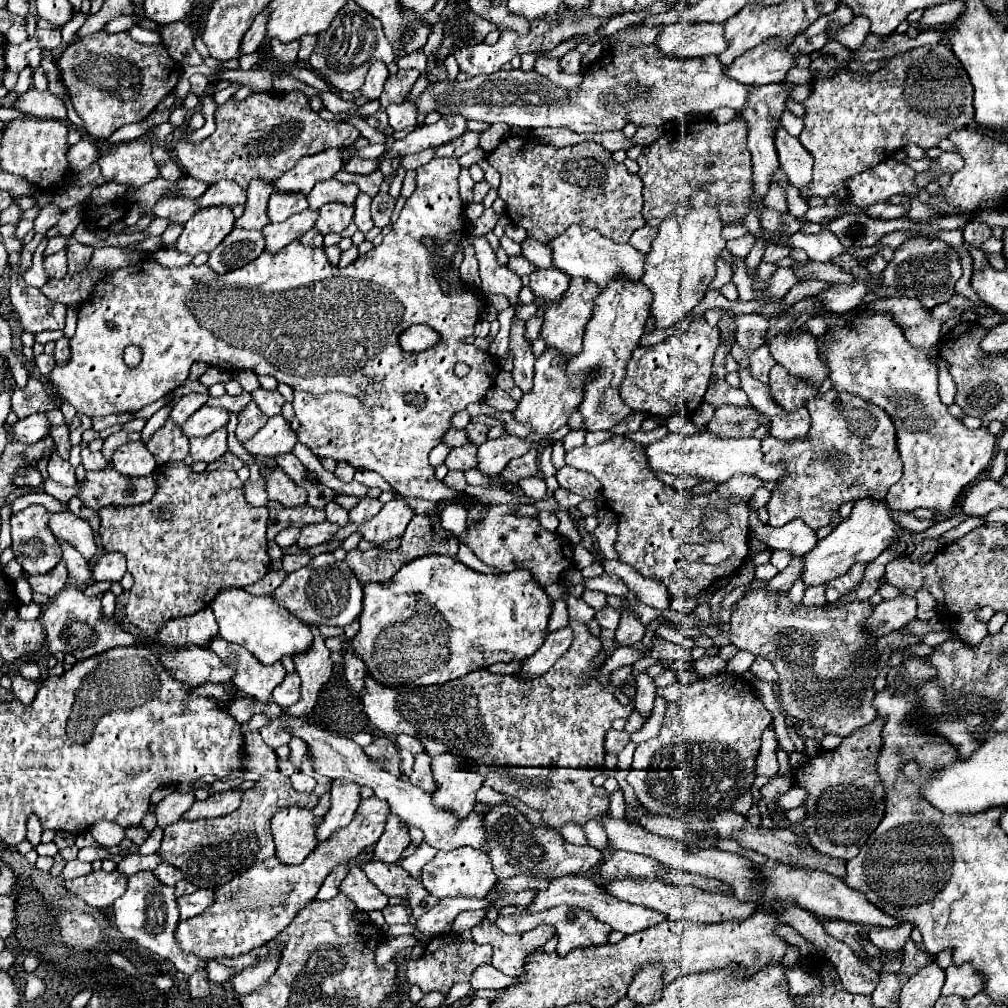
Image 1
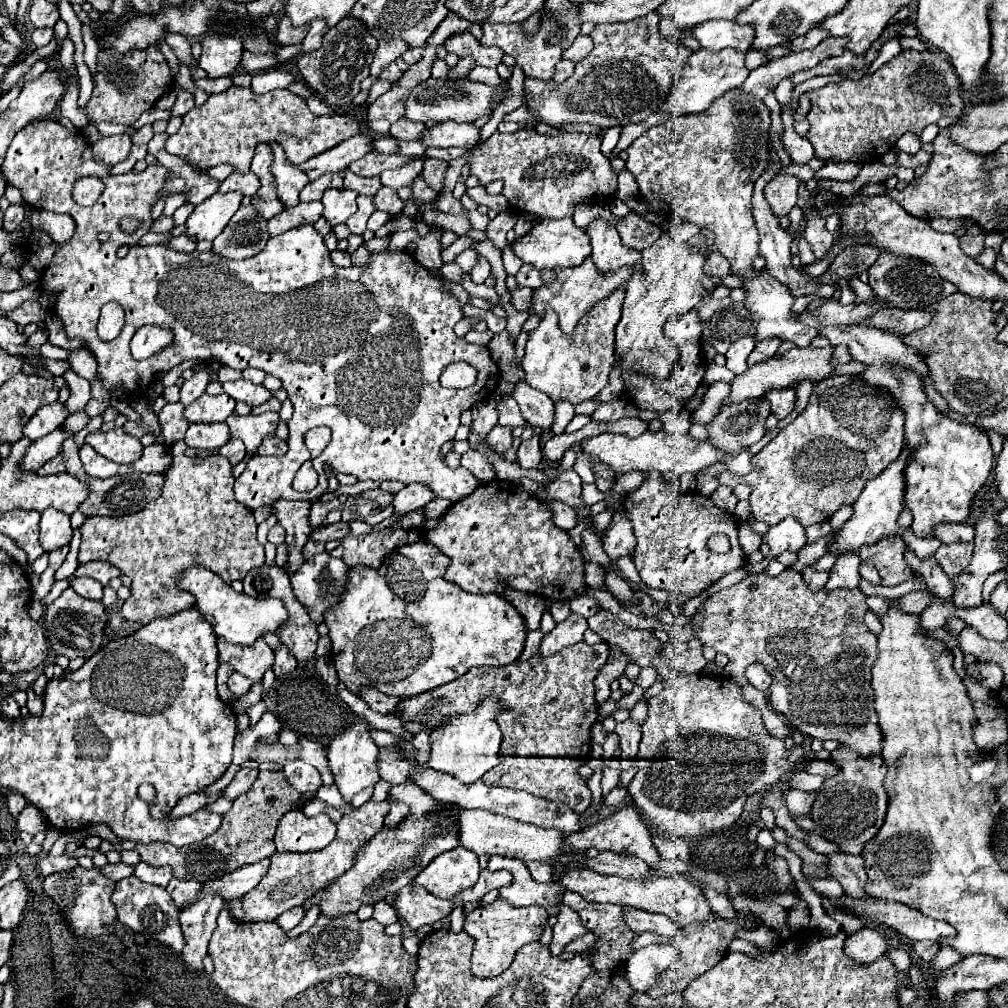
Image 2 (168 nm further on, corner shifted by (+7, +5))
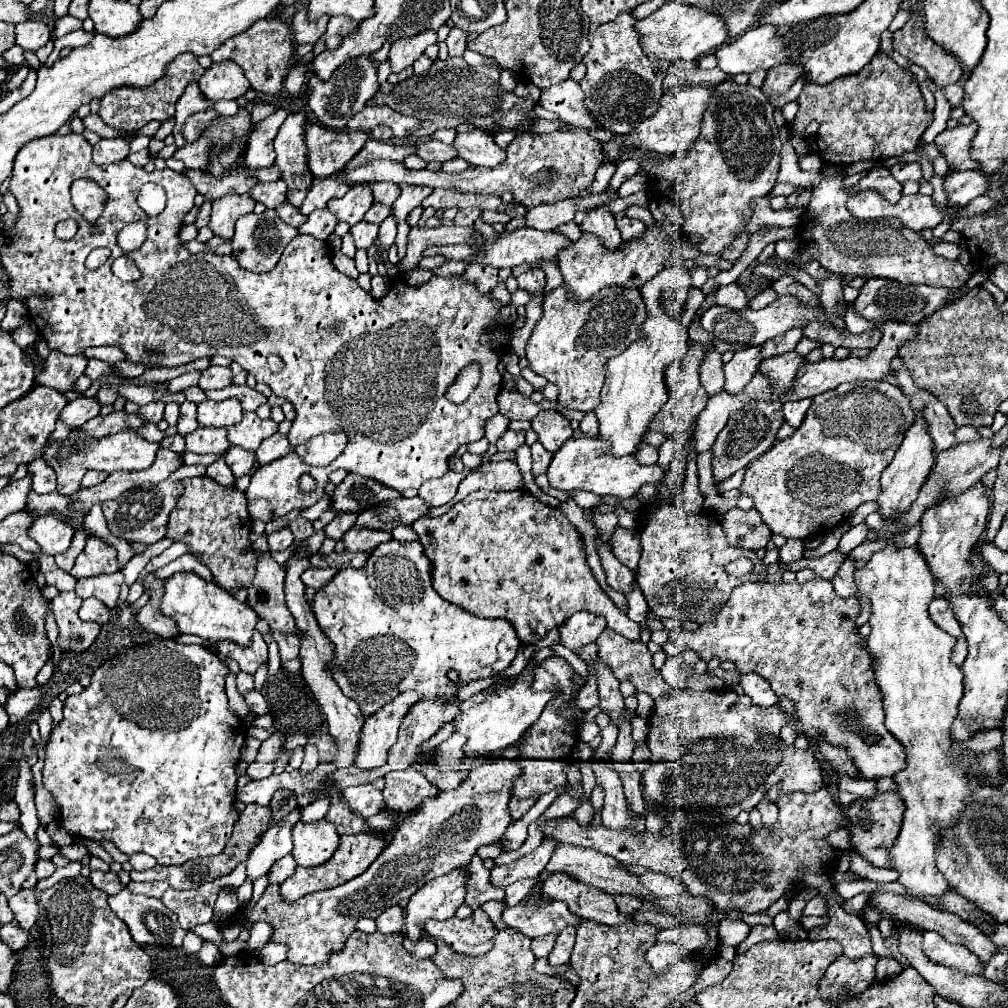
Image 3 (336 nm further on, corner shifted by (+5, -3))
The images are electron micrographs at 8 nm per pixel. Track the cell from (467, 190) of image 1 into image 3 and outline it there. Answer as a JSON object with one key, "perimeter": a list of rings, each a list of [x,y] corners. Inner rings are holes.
{"perimeter":[[[465,208],[465,210],[461,210],[461,212],[457,214],[455,224],[457,224],[457,226],[471,226],[471,224],[479,218],[479,214],[481,214],[479,208]]]}

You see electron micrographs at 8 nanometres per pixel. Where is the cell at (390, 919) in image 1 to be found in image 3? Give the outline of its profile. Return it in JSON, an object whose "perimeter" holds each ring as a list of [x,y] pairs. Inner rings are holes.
{"perimeter":[[[391,906],[375,922],[377,922],[377,930],[383,932],[383,934],[401,932],[401,926],[403,926],[403,910],[399,906]]]}

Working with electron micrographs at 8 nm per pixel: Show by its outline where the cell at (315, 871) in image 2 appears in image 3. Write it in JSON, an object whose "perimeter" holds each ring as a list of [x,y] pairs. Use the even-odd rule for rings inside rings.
{"perimeter":[[[375,830],[371,834],[367,832],[359,832],[359,834],[353,834],[353,836],[341,836],[341,844],[337,848],[337,852],[321,866],[311,866],[311,868],[303,868],[303,866],[297,866],[293,876],[289,876],[285,882],[279,884],[279,890],[281,890],[281,898],[285,902],[297,902],[299,898],[311,894],[311,892],[319,892],[319,890],[327,890],[327,888],[333,888],[333,886],[341,886],[343,882],[363,874],[371,862],[381,854],[381,850],[385,848],[387,840],[383,838],[383,832],[381,830]]]}

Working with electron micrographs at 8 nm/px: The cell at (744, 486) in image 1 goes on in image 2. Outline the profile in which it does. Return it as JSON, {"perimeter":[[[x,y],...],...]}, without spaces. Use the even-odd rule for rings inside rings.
{"perimeter":[[[719,486],[719,488],[711,494],[711,500],[713,500],[721,510],[725,510],[725,512],[729,512],[729,514],[735,512],[737,498],[735,498],[735,494],[733,494],[731,488],[727,488],[727,486]]]}

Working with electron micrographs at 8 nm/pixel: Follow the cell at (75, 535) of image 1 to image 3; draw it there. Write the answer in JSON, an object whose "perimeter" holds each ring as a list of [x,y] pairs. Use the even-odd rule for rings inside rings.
{"perimeter":[[[53,516],[35,518],[31,524],[31,538],[43,548],[43,554],[61,554],[71,546],[75,530]]]}

